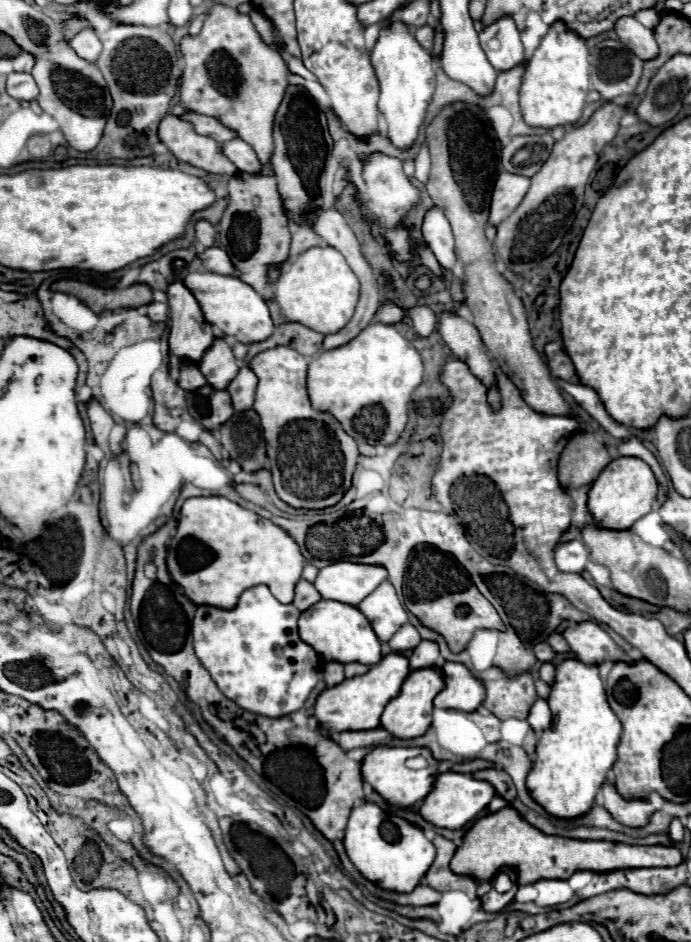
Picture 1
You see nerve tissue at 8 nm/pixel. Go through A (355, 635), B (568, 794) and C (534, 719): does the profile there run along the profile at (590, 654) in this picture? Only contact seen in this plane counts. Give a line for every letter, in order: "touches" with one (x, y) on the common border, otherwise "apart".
A: apart
B: touches (586, 662)
C: apart

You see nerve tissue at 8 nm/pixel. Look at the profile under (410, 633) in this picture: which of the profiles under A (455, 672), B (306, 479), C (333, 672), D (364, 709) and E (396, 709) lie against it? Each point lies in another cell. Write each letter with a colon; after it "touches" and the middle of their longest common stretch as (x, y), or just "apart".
A: apart
B: apart
C: apart
D: touches (398, 652)
E: apart

